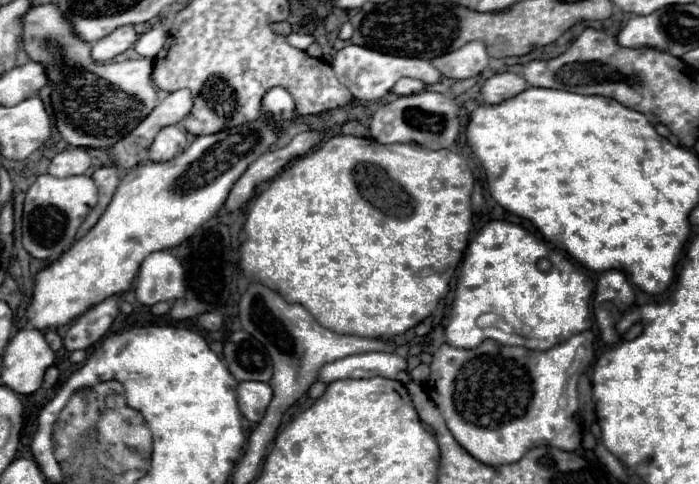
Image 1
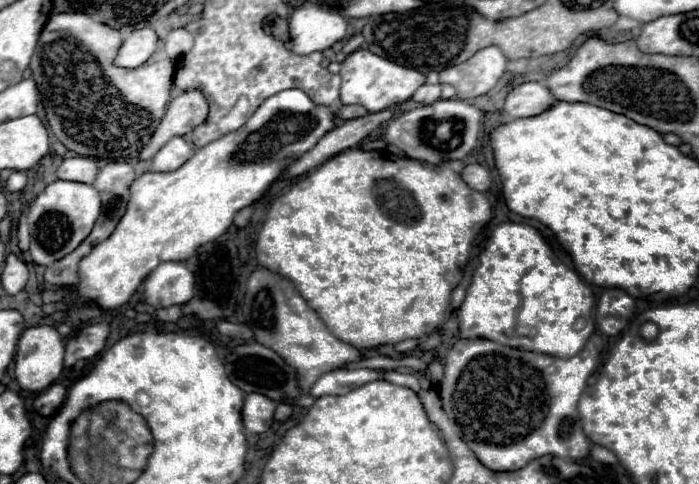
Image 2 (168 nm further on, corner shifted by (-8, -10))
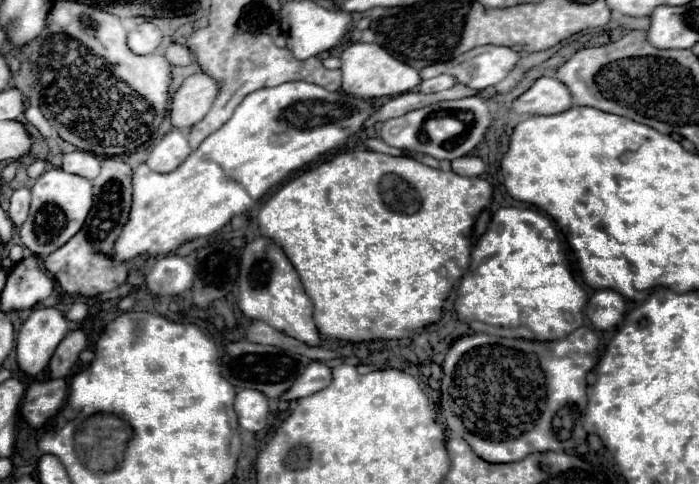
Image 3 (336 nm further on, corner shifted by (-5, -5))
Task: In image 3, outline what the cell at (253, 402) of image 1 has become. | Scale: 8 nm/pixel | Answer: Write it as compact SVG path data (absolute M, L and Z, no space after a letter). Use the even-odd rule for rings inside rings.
M239 390L235 396L235 414L243 430L259 432L267 426L269 400L259 390Z

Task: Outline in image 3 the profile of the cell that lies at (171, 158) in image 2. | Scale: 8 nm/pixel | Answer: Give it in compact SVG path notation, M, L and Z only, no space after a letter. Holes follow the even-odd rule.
M171 130L165 134L151 150L147 158L147 166L159 174L173 172L187 156L191 154L191 148L187 144L187 136L181 130Z

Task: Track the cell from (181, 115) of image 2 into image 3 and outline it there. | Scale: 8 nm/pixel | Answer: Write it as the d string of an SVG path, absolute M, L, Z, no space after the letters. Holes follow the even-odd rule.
M205 72L189 76L171 100L171 124L175 128L189 128L199 122L215 102L221 82Z

